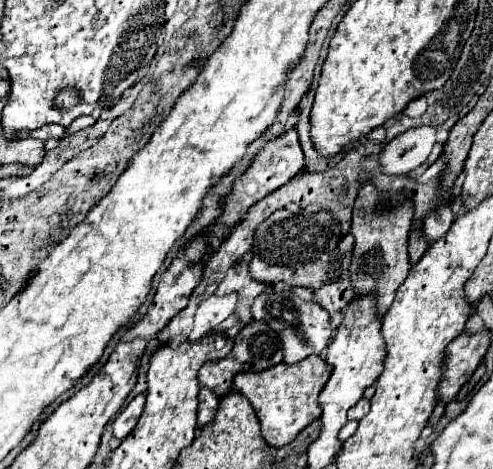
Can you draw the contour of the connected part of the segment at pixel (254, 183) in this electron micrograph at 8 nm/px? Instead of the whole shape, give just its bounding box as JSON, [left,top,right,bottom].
[211,130,305,236]

